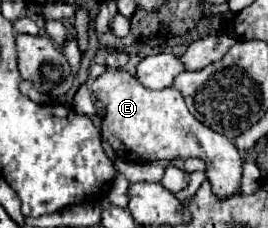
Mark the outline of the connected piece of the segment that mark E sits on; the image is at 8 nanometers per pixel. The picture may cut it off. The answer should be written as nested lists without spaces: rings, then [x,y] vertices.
[[[109,67],[105,75],[91,85],[97,99],[107,105],[103,117],[101,137],[115,149],[115,153],[129,161],[171,161],[171,159],[203,159],[207,165],[207,179],[217,197],[233,195],[239,189],[243,159],[231,139],[211,131],[199,123],[185,107],[183,95],[173,87],[151,91],[137,83],[135,77],[121,69]]]

